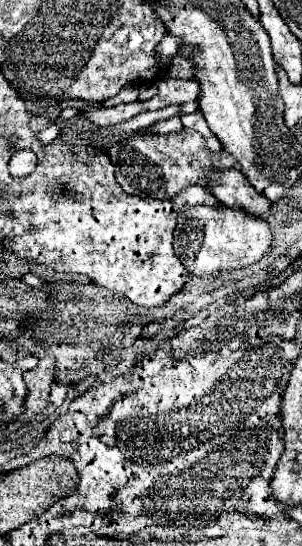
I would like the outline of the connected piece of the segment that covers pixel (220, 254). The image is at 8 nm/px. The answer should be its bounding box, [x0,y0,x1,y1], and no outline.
[174,204,272,276]

